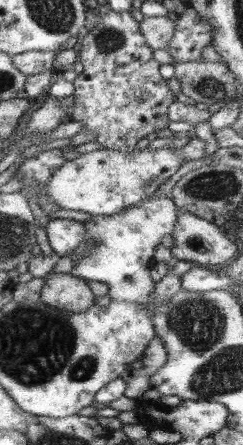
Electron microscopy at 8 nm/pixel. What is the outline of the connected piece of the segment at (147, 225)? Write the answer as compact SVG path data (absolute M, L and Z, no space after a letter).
M166 196L146 198L118 214L91 216L82 224L85 224L97 245L88 256L75 260L71 274L85 281L96 280L106 284L109 288L107 295L111 300L147 304L154 290L154 280L148 268L154 256L154 248L162 236L173 234L180 218L181 212L176 202Z

